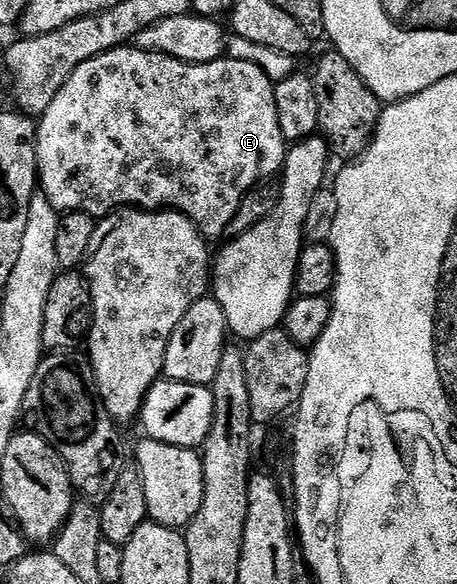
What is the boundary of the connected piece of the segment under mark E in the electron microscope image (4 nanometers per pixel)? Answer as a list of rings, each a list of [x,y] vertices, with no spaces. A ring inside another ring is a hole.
[[[135,45],[115,47],[113,51],[107,51],[78,65],[66,85],[58,89],[58,97],[50,101],[50,109],[46,109],[43,115],[39,116],[36,129],[39,190],[50,201],[50,205],[61,213],[81,211],[87,215],[103,217],[120,207],[138,207],[142,211],[181,211],[200,230],[205,240],[213,241],[212,239],[227,232],[230,221],[234,221],[234,213],[238,213],[238,205],[242,205],[242,197],[246,197],[246,193],[257,186],[258,181],[281,174],[286,141],[282,137],[282,125],[278,125],[278,105],[274,105],[275,92],[272,79],[266,77],[266,73],[262,73],[258,65],[250,65],[250,61],[225,57],[209,63],[183,63],[174,57],[144,51]]]

